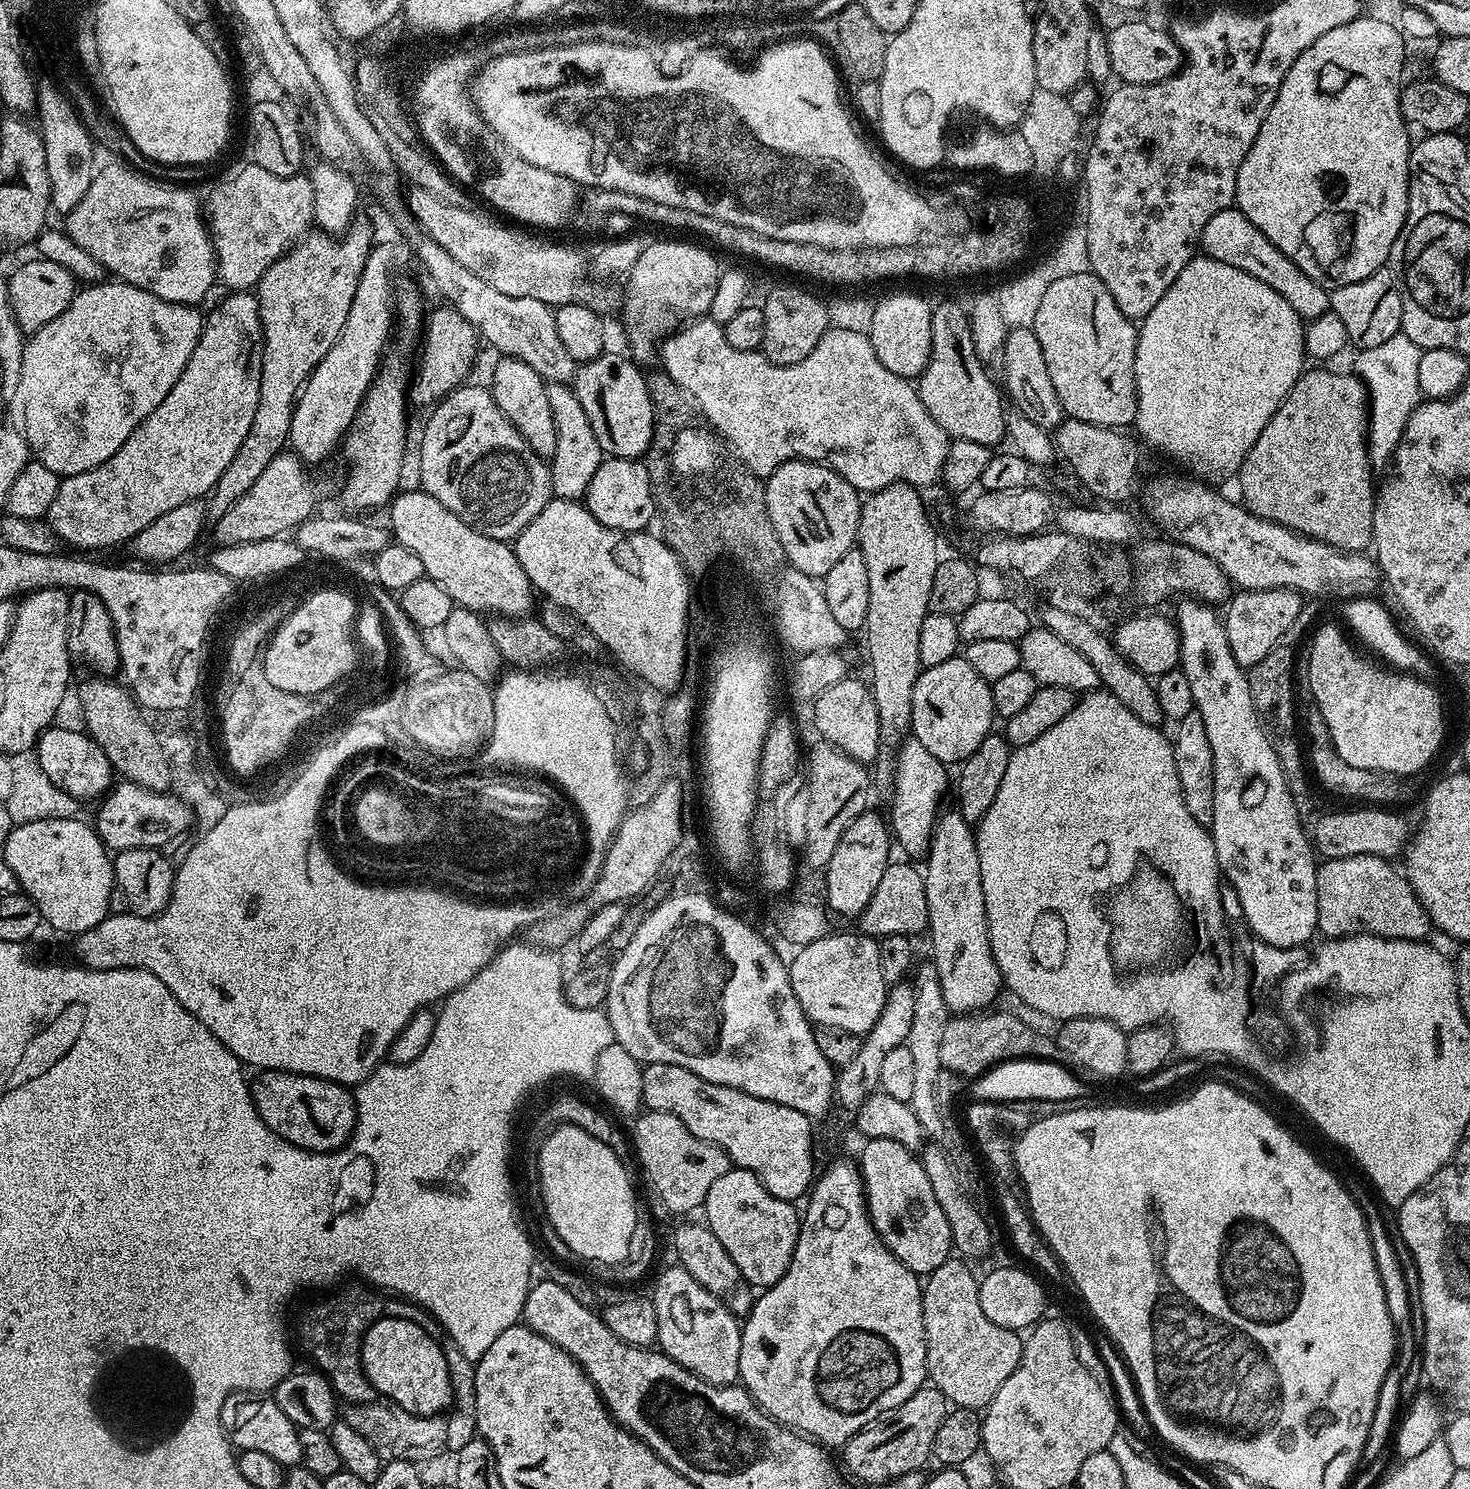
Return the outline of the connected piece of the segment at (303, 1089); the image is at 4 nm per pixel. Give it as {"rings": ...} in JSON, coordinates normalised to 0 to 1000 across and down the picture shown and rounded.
{"rings":[[[178,719],[175,725],[171,726],[171,739],[181,756],[186,759],[195,767],[207,771],[210,774],[228,774],[233,771],[242,758],[242,737],[235,729],[226,725],[220,725],[213,723],[206,723],[202,720]]]}

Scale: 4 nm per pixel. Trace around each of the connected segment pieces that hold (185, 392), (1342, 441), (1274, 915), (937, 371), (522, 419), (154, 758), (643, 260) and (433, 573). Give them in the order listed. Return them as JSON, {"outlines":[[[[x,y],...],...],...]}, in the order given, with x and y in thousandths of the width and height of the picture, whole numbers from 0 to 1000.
{"outlines":[[[[159,195],[144,210],[142,209],[139,213],[139,221],[135,227],[135,232],[132,232],[132,238],[129,238],[129,243],[127,243],[127,248],[124,251],[124,254],[121,254],[121,257],[118,257],[118,262],[116,262],[116,265],[113,265],[113,267],[110,267],[107,275],[105,275],[105,278],[99,279],[97,284],[91,289],[91,291],[88,291],[88,294],[86,294],[86,297],[83,297],[83,300],[80,300],[79,304],[75,308],[72,308],[72,310],[69,310],[69,313],[64,313],[64,316],[59,316],[56,318],[44,320],[41,322],[39,332],[37,333],[37,337],[34,337],[34,343],[31,347],[31,351],[38,358],[39,363],[44,365],[44,363],[49,367],[47,369],[49,369],[76,368],[78,365],[86,366],[90,360],[94,359],[99,353],[102,353],[102,351],[110,348],[110,345],[113,345],[113,343],[118,343],[118,340],[129,338],[134,334],[141,334],[148,324],[148,321],[151,321],[151,316],[154,316],[154,313],[156,313],[159,305],[162,305],[162,300],[165,300],[165,294],[167,294],[167,291],[170,289],[170,283],[173,283],[173,275],[177,267],[177,237],[179,230],[180,222],[177,216],[177,204],[171,195]]],[[[901,246],[885,250],[878,265],[861,283],[856,297],[850,300],[844,312],[844,333],[847,341],[856,348],[885,357],[918,372],[925,372],[933,366],[935,353],[934,310],[931,306],[931,265],[922,251],[903,250]]],[[[805,402],[803,404],[799,413],[799,421],[803,426],[802,449],[807,453],[807,458],[810,458],[810,466],[812,466],[814,472],[812,478],[817,480],[825,504],[826,548],[823,558],[830,585],[839,600],[842,600],[846,620],[849,620],[856,633],[870,637],[887,637],[889,631],[897,626],[896,573],[888,556],[887,559],[884,554],[886,547],[882,543],[876,523],[854,478],[849,452],[839,445],[839,439],[837,439],[831,412],[827,412],[824,405],[817,403]]],[[[650,201],[637,203],[634,208],[633,224],[633,243],[624,253],[626,269],[630,273],[633,281],[635,281],[648,296],[678,300],[684,293],[684,269],[678,256],[677,258],[672,253],[670,242],[663,235],[659,208]]],[[[341,238],[338,242],[338,244],[335,247],[333,263],[336,270],[339,270],[339,275],[341,275],[341,278],[347,281],[350,289],[352,289],[352,291],[355,291],[355,294],[361,297],[363,305],[375,308],[377,300],[380,300],[380,291],[377,289],[377,278],[374,275],[373,258],[363,246],[352,240]]],[[[68,453],[61,453],[61,457],[57,457],[54,459],[54,473],[57,475],[57,486],[61,494],[67,501],[69,501],[69,506],[76,512],[77,516],[82,518],[85,525],[88,527],[97,528],[101,532],[114,532],[117,529],[117,522],[116,512],[110,505],[110,498],[107,490],[103,490],[98,484],[99,479],[91,472],[91,468],[84,459],[78,459],[76,455],[71,455]]],[[[465,161],[439,163],[434,176],[426,183],[427,197],[424,199],[424,212],[427,214],[427,226],[430,228],[429,238],[435,243],[446,240],[448,230],[461,218],[481,211],[486,195],[488,195],[490,182],[491,177],[473,164],[467,164]]],[[[288,329],[282,330],[273,330],[267,334],[265,357],[269,365],[284,372],[289,388],[298,391],[306,399],[308,406],[327,412],[359,414],[363,408],[363,396],[361,388],[358,388],[358,383],[355,383],[355,377],[352,377],[350,367],[322,356],[312,345],[303,343],[298,334]]]]}

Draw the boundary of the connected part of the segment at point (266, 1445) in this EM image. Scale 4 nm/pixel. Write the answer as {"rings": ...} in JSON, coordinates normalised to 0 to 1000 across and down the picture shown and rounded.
{"rings":[[[157,935],[154,942],[151,942],[150,954],[152,958],[152,963],[155,965],[155,969],[159,973],[163,975],[176,974],[193,985],[205,983],[204,960],[200,955],[197,955],[197,952],[195,952],[195,950],[192,950],[189,942],[184,937],[176,935]]]}

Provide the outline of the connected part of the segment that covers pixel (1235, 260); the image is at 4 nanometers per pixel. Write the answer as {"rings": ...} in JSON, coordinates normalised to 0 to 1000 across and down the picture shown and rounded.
{"rings":[[[840,138],[829,141],[829,144],[826,144],[826,146],[820,149],[820,152],[818,152],[815,167],[818,171],[829,176],[834,176],[837,179],[842,179],[842,181],[853,184],[856,189],[861,189],[865,193],[869,195],[869,197],[872,197],[872,200],[878,203],[879,208],[888,216],[896,214],[905,208],[904,194],[894,189],[891,184],[883,181],[883,179],[880,179],[880,176],[878,176],[878,173],[875,173],[875,171],[872,171],[872,168],[869,168],[869,165],[867,165],[867,163],[864,163],[864,160],[861,160],[861,157],[859,157],[859,154],[856,154],[856,152],[853,152],[853,149],[850,149],[850,146],[848,146],[848,144],[845,144]]]}

